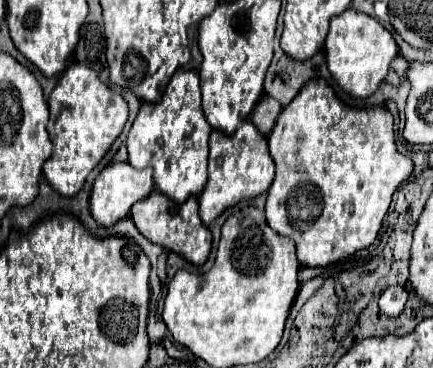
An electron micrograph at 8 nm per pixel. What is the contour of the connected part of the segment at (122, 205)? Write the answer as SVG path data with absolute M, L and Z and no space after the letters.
M111 163L107 165L93 183L93 191L89 197L89 209L97 225L111 227L119 219L129 215L133 203L145 199L153 191L153 169L133 169L129 163Z

